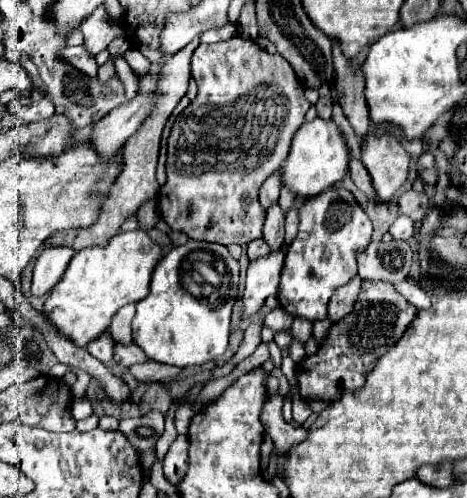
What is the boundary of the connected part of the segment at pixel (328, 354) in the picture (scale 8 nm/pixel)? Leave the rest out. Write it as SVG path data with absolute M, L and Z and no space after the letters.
M362 282L362 290L354 310L340 322L334 322L326 340L320 342L318 352L306 356L296 366L296 378L300 396L304 400L334 402L346 390L354 392L362 388L366 372L374 368L374 362L392 348L410 326L416 316L416 308L410 306L392 284L386 282Z

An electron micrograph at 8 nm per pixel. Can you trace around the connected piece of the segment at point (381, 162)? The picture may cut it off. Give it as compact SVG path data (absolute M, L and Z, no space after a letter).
M368 134L362 144L362 164L372 178L378 202L386 204L406 182L410 154L404 150L400 140L390 134Z

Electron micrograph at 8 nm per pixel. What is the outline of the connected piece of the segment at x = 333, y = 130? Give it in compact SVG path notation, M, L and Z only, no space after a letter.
M322 118L304 122L292 140L290 154L284 160L280 172L282 172L282 186L286 186L294 196L300 198L318 196L336 182L340 182L342 176L348 172L348 148L338 126L332 120L326 122Z

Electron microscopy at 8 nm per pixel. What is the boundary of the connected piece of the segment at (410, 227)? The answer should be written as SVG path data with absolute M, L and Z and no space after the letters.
M398 216L396 220L394 220L394 224L390 226L390 236L394 238L394 240L408 240L410 236L414 236L414 222L410 222L410 218L402 218L402 216Z

